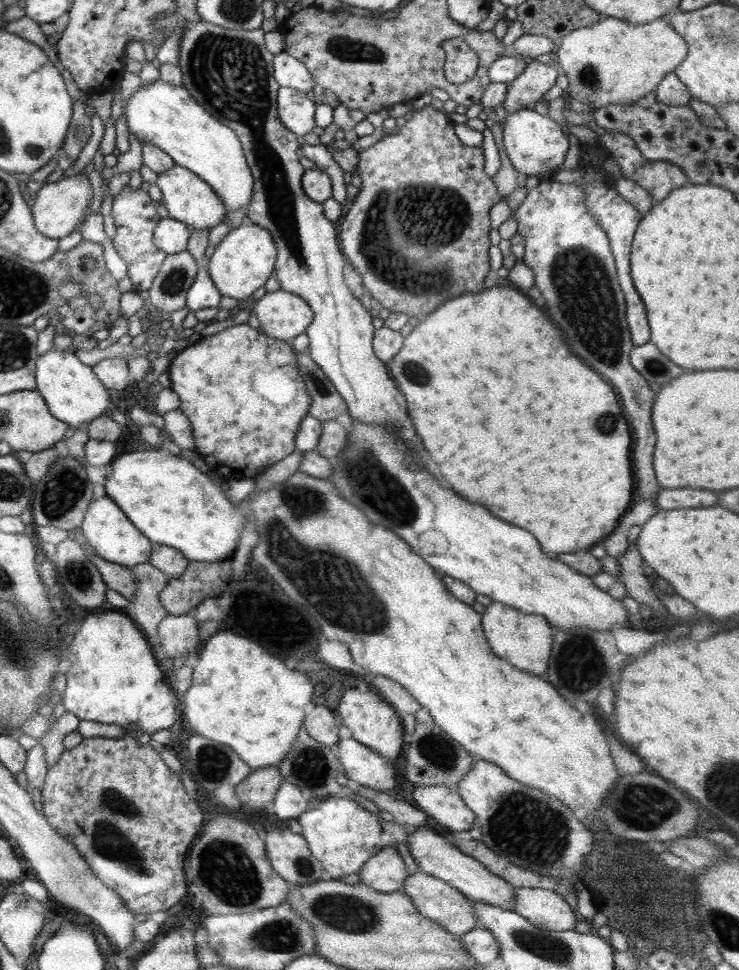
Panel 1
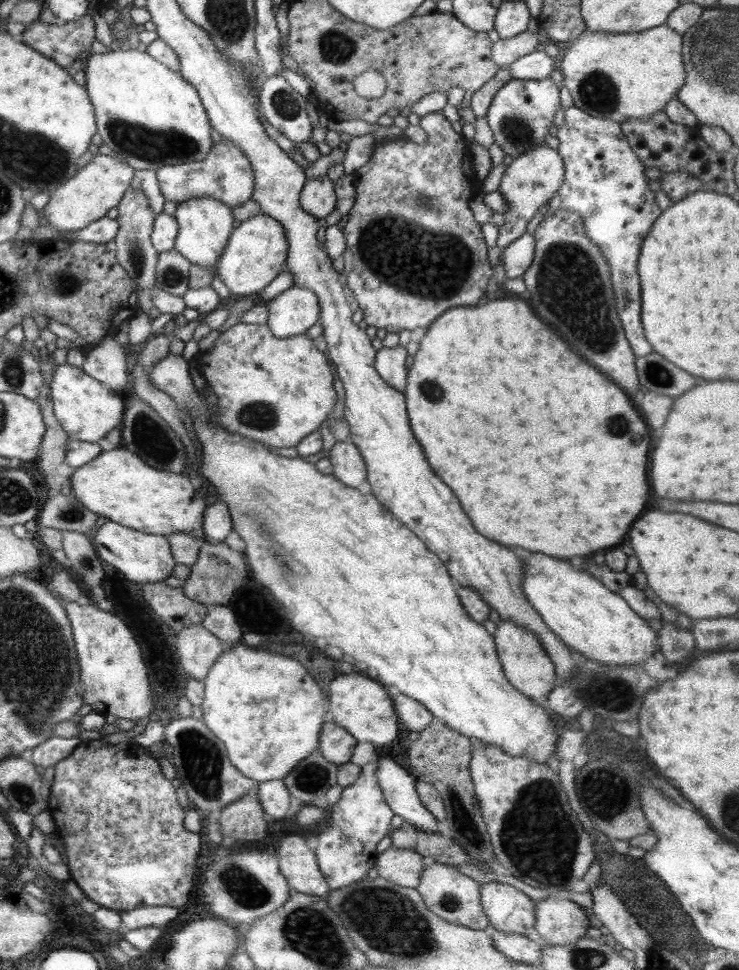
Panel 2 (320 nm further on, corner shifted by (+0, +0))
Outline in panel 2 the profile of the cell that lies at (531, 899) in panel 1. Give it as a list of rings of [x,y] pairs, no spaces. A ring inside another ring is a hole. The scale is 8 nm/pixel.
[[[552,892],[546,899],[535,903],[535,929],[542,943],[552,946],[574,944],[585,937],[590,923],[584,908]]]

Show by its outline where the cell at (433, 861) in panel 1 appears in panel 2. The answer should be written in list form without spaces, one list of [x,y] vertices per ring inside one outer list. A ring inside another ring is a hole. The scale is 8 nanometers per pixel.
[[[498,881],[480,887],[481,905],[489,924],[500,932],[528,935],[535,928],[535,901],[512,885]]]

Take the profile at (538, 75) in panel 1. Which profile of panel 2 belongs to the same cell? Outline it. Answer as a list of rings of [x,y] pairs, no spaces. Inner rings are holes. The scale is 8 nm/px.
[[[551,78],[512,79],[495,94],[485,117],[492,129],[494,142],[505,154],[516,158],[545,141],[550,125],[559,121],[561,110],[560,88]]]

